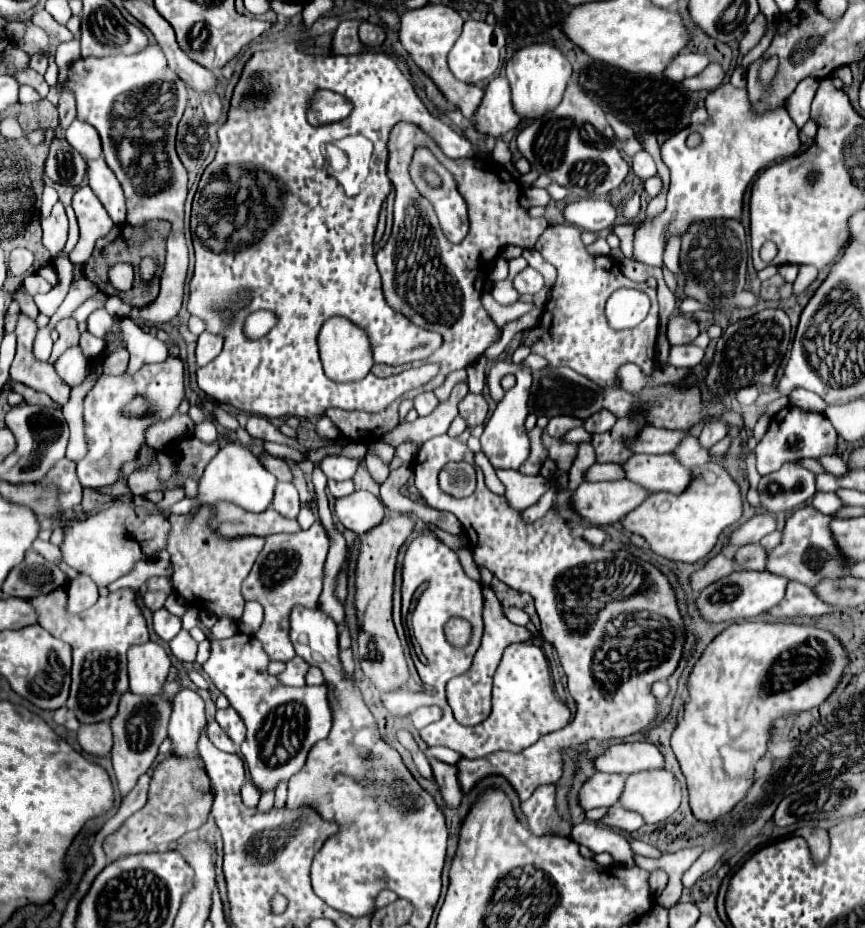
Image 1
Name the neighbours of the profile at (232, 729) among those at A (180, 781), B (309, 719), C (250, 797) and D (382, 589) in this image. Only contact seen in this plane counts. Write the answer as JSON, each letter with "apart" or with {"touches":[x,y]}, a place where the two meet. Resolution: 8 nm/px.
{"A":"apart","B":{"touches":[243,722]},"C":"apart","D":"apart"}

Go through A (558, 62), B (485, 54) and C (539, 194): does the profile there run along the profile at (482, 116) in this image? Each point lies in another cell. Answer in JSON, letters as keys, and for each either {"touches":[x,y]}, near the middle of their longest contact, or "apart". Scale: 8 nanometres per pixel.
{"A":{"touches":[510,95]},"B":{"touches":[492,77]},"C":"apart"}

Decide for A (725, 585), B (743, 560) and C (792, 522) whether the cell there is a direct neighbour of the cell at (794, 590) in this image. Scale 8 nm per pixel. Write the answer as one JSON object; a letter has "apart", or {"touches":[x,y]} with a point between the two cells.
{"A":{"touches":[780,600]},"B":"apart","C":{"touches":[802,583]}}

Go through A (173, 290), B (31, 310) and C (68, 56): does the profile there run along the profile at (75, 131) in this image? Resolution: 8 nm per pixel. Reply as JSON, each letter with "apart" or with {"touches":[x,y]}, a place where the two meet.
{"A":{"touches":[96,131]},"B":"apart","C":"apart"}

